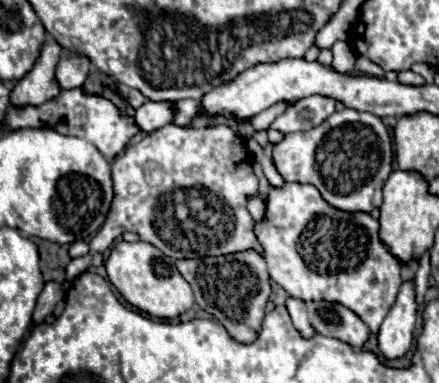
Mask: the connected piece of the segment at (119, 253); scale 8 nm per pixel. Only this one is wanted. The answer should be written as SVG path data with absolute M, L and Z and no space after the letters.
M146 241L116 243L110 255L106 257L106 273L108 273L110 283L120 291L120 295L130 305L134 305L136 309L152 317L174 319L194 305L192 289L186 283L186 279L176 271L174 259L164 255L160 249L152 247Z

